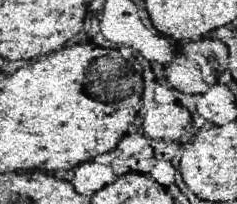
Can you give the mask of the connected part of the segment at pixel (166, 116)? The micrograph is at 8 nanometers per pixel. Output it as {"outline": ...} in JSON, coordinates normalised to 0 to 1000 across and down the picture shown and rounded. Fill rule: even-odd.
{"outline":[[[755,510],[654,520],[612,549],[595,588],[595,637],[629,686],[747,686],[781,618],[797,608],[789,539]]]}

